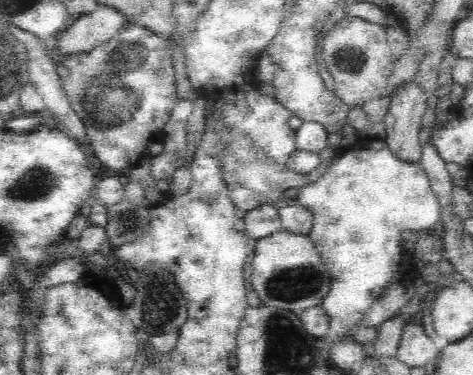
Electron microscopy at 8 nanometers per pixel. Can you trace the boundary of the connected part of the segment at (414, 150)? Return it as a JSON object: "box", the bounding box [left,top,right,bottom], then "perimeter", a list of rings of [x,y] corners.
{"box":[383,82,430,164],"perimeter":[[[416,82],[401,85],[391,97],[390,110],[383,120],[386,126],[385,144],[392,150],[392,153],[404,162],[418,164],[423,152],[420,146],[418,133],[422,125],[422,116],[427,108],[427,100],[430,96]]]}

